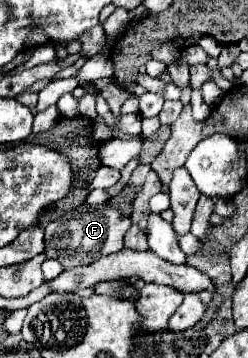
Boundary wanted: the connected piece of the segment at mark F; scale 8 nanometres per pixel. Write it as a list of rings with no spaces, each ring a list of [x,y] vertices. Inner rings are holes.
[[[79,205],[69,211],[65,219],[51,221],[45,229],[45,255],[55,257],[63,269],[71,269],[77,265],[87,265],[97,261],[103,255],[117,253],[123,249],[123,235],[131,227],[131,219],[121,215],[117,209],[105,205]]]

